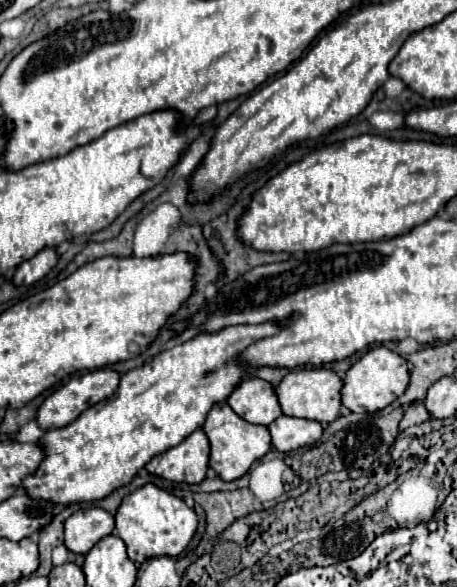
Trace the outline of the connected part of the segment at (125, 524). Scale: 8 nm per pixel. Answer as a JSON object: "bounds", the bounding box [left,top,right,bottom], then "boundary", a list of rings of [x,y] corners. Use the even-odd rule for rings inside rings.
{"bounds":[114,483,198,563],"boundary":[[[148,483],[134,493],[128,493],[116,513],[114,533],[126,543],[128,557],[134,563],[144,563],[152,557],[178,557],[192,541],[198,527],[198,515],[182,499]]]}

